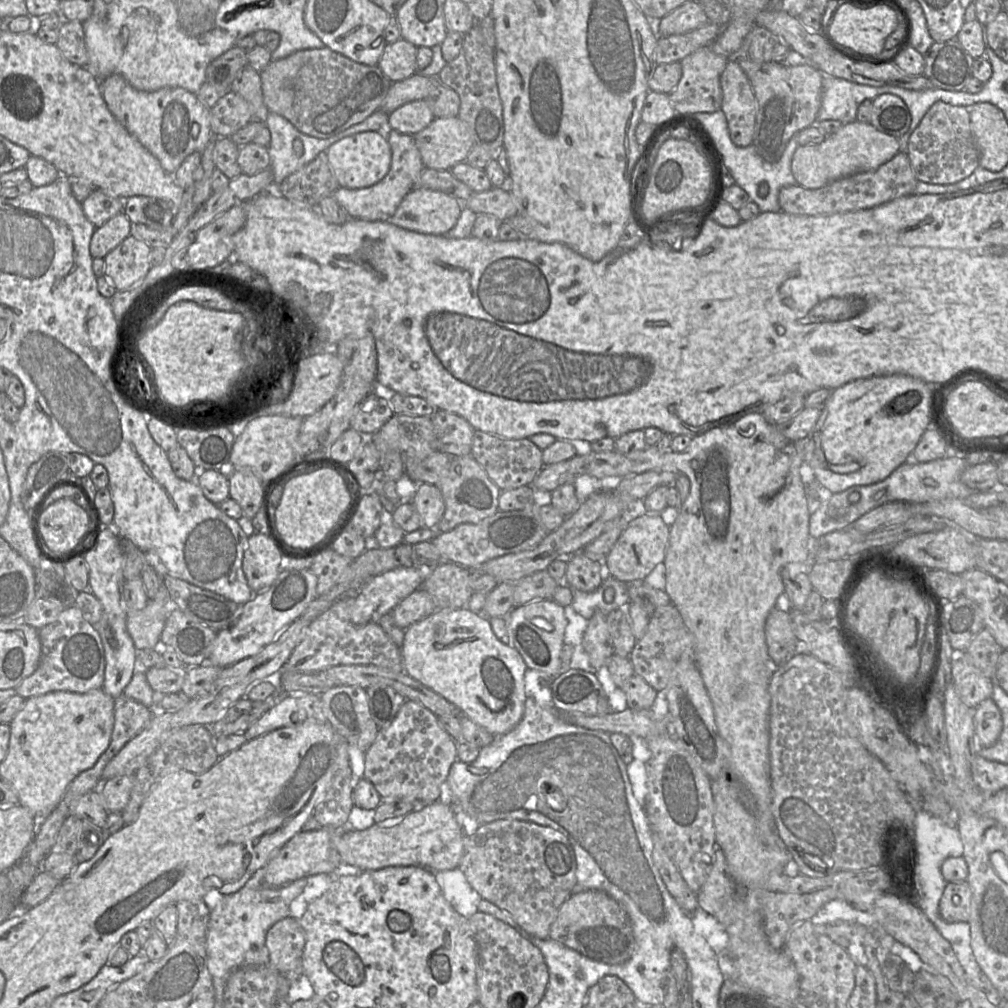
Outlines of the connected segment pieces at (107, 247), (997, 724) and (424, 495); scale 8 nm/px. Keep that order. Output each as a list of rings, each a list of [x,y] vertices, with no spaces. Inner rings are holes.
[[[121,212],[96,228],[90,241],[90,254],[94,258],[105,258],[123,240],[130,236],[132,223]]]
[[[992,698],[982,701],[973,709],[975,737],[978,747],[991,747],[998,740],[1003,720],[1000,709]]]
[[[418,484],[412,504],[421,518],[421,527],[435,528],[445,512],[442,493],[433,484]]]

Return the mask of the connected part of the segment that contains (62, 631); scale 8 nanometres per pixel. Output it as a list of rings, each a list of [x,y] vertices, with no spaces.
[[[76,605],[66,606],[57,619],[38,630],[41,643],[41,655],[38,667],[27,678],[15,687],[16,694],[24,699],[46,694],[53,691],[69,691],[86,693],[90,690],[103,688],[106,666],[104,647],[95,625],[90,623]]]

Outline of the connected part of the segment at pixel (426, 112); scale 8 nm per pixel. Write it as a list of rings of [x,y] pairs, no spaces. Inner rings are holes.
[[[425,99],[401,105],[388,115],[387,129],[415,135],[426,128],[434,115]]]

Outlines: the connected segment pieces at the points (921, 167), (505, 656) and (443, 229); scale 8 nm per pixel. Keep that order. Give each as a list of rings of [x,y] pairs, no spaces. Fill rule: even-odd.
[[[942,101],[935,102],[911,134],[907,154],[918,181],[952,184],[970,176],[979,166],[980,159],[968,109]]]
[[[466,607],[439,609],[405,629],[401,648],[404,671],[424,686],[457,706],[462,714],[485,728],[494,736],[501,736],[521,721],[526,702],[525,672],[527,665],[519,652],[502,643],[494,634],[490,620]]]
[[[415,187],[404,197],[389,221],[421,234],[447,235],[456,225],[462,208],[462,202],[453,196]]]

